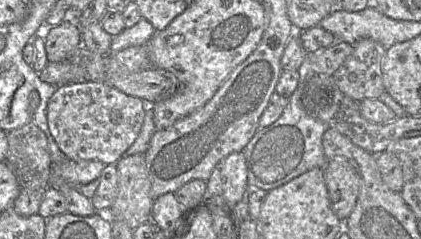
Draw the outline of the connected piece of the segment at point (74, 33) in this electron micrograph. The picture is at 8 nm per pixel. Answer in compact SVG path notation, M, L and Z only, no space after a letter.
M62 21L55 26L41 25L36 36L45 36L45 48L49 62L69 58L82 45L81 31L77 25Z

